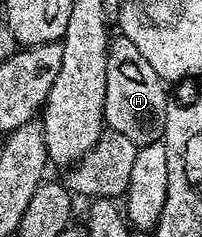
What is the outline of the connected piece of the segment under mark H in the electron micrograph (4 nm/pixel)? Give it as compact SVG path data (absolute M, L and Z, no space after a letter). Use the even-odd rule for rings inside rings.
M111 38L104 105L104 123L109 130L124 133L124 137L139 145L159 142L166 130L166 90L167 84L148 62L148 57L144 57L144 53L140 53L130 39Z

